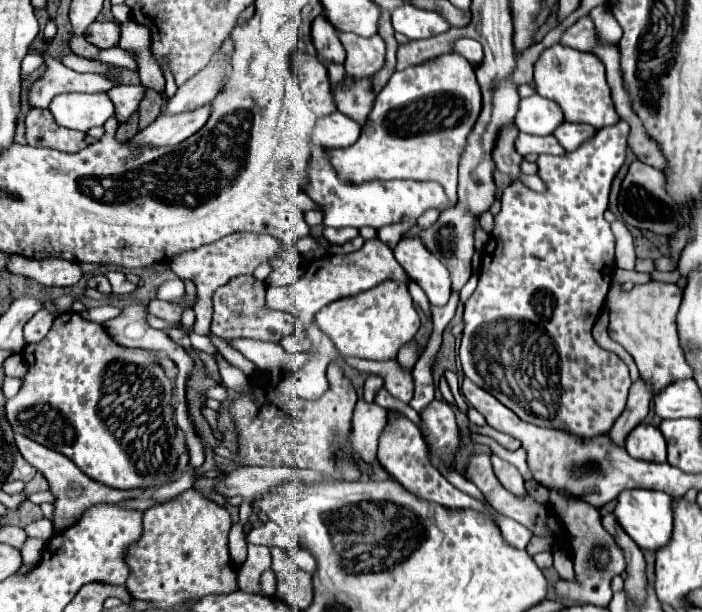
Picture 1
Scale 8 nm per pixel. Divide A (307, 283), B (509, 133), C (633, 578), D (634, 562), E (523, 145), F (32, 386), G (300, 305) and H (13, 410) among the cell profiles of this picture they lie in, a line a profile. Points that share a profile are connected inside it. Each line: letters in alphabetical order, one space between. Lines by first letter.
A G
B
C D
E
F H

